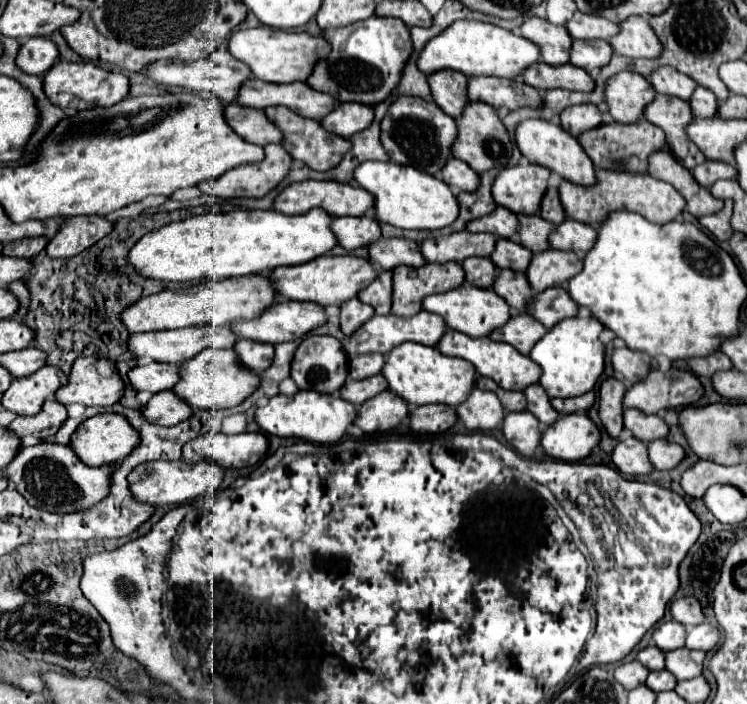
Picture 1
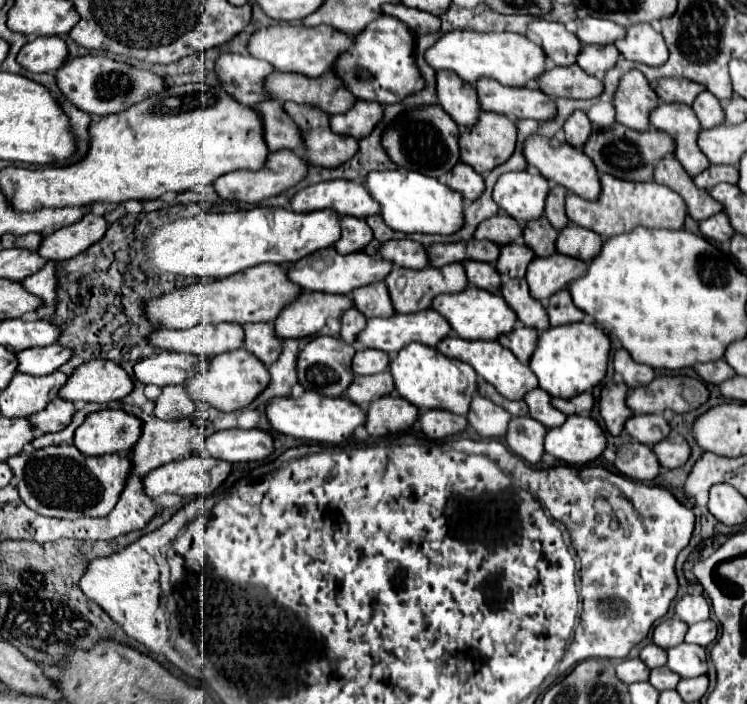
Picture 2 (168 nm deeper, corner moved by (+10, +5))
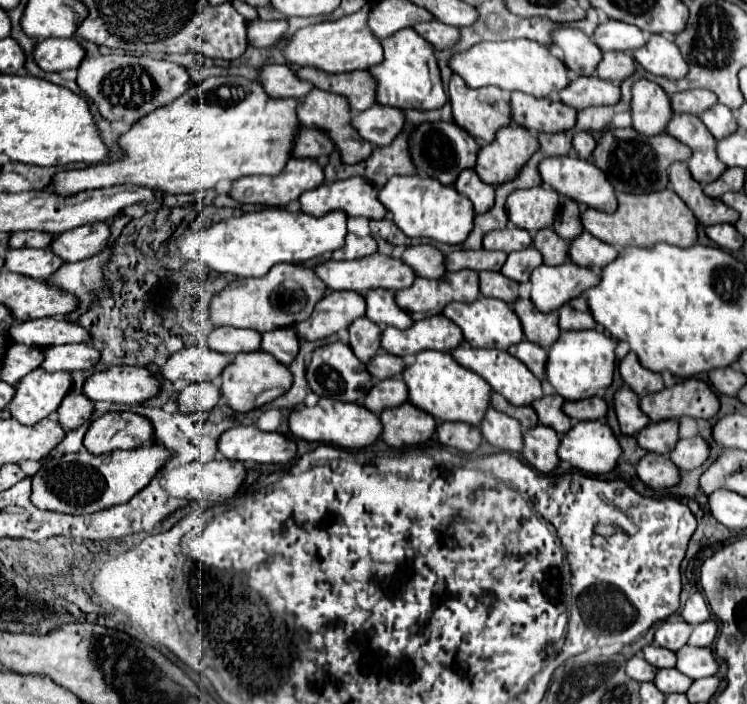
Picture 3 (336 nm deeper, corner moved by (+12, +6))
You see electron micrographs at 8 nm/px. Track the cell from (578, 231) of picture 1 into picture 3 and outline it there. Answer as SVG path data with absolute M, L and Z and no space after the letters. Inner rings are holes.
M582 231L568 245L568 257L580 267L590 267L590 269L598 267L598 269L602 269L612 259L616 259L616 255L618 255L616 247L612 247L610 243L600 241L598 237L590 235L588 231Z

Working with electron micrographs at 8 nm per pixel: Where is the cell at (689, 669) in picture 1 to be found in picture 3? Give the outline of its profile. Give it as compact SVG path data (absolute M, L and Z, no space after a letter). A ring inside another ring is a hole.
M684 645L680 651L676 651L676 669L688 675L690 679L702 679L712 677L718 671L718 663L710 649L706 647L690 647Z

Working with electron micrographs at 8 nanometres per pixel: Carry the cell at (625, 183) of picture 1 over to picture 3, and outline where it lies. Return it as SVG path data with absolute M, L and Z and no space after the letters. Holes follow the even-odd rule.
M664 189L656 193L642 193L642 195L618 193L616 197L618 197L618 209L614 213L604 213L590 207L586 207L580 213L582 227L594 237L618 249L626 245L648 247L660 241L666 241L678 247L690 247L696 243L696 217L672 189Z

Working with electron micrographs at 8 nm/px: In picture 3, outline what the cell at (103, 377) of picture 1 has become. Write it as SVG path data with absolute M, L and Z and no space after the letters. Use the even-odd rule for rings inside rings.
M120 365L92 373L84 381L82 391L92 401L140 405L142 401L158 395L160 381L152 377L144 367Z

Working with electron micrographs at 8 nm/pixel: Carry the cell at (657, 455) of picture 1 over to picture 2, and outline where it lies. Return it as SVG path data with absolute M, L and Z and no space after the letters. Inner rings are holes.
M670 434L666 440L652 446L662 468L680 468L690 458L690 444L680 434Z

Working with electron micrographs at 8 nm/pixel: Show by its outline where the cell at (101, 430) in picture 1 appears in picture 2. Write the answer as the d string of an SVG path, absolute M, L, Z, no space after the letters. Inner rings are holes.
M100 410L86 418L86 422L76 430L74 444L86 456L104 456L104 454L128 454L142 434L142 420L124 412L124 410Z

